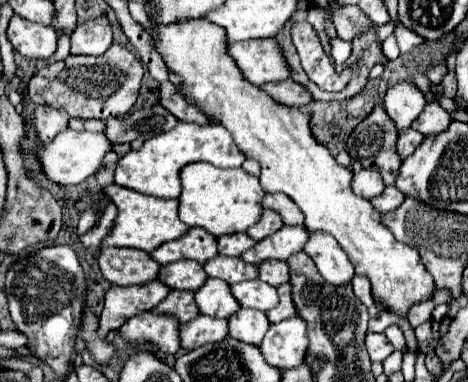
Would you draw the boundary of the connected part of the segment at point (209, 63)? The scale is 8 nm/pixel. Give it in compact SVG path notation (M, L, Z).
M190 20L190 22L174 22L170 26L156 24L156 30L158 30L158 42L154 42L154 46L162 54L168 70L182 78L186 94L200 104L202 112L206 112L210 118L216 118L232 134L236 146L246 154L246 158L252 158L262 166L260 184L266 192L284 192L304 212L306 216L304 226L308 230L324 230L336 238L340 248L352 260L356 274L368 276L368 280L372 282L374 300L382 302L388 312L406 316L412 304L420 300L428 300L432 296L434 282L432 276L426 272L424 264L420 262L418 252L408 244L396 242L392 232L382 226L380 214L372 208L372 204L352 194L350 188L352 170L340 166L334 160L334 156L314 140L308 126L308 116L302 114L298 108L288 108L274 102L266 92L260 92L258 86L242 78L242 72L238 70L236 62L226 54L228 44L226 44L224 28L208 20Z

